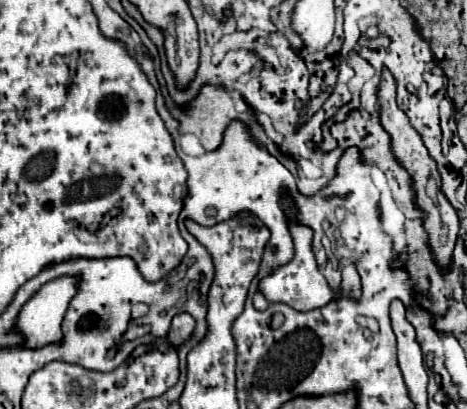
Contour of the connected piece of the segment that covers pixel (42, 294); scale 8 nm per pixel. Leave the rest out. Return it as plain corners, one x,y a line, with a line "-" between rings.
63,275
59,279
53,279
53,281
45,283
23,305
23,309
17,317
17,329
21,329
21,335
25,337
25,345
29,345
29,349
39,349
39,347
45,347
45,345
51,345
51,343
61,343
61,339
63,339
61,323
63,323
67,307
71,303
71,299
75,297
77,289
79,289
79,277

